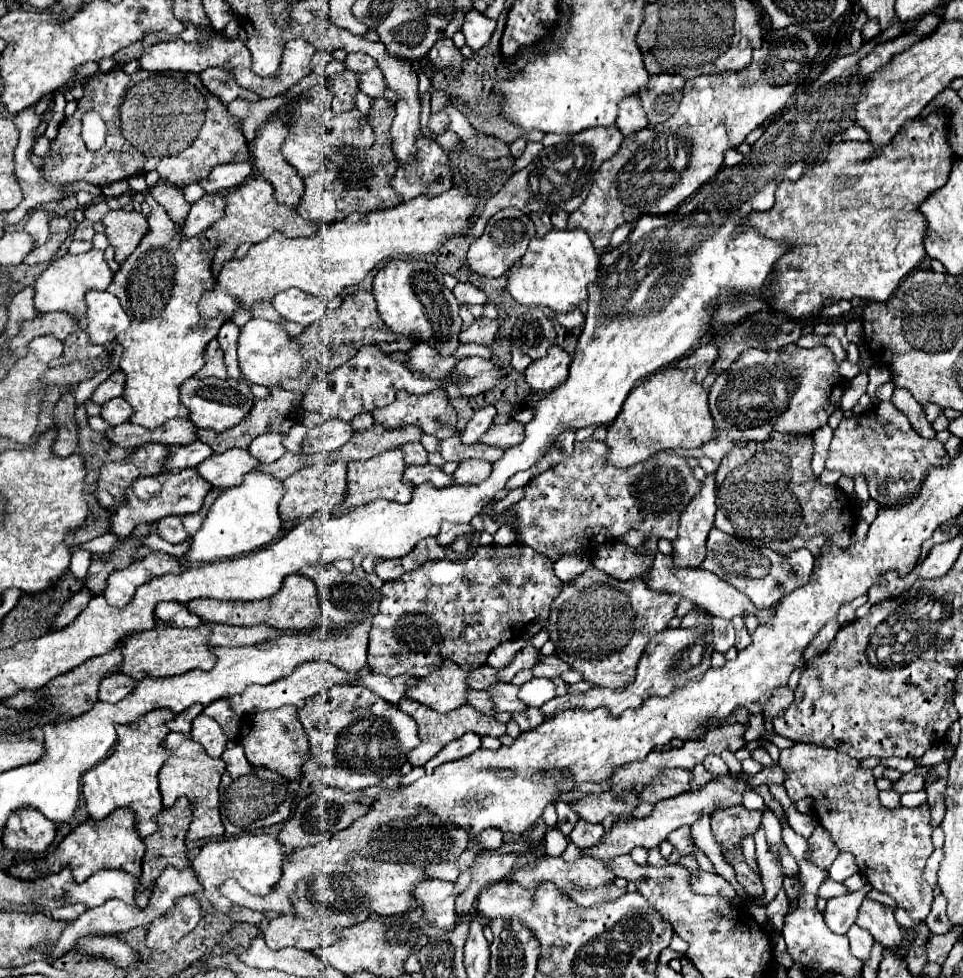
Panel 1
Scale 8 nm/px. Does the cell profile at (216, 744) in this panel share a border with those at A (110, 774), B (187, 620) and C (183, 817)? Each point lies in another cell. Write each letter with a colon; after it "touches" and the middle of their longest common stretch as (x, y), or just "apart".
A: apart
B: apart
C: apart

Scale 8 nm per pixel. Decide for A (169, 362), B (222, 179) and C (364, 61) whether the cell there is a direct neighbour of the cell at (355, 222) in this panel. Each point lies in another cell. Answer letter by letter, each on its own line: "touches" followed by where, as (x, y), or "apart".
A: touches (199, 309)
B: apart
C: apart

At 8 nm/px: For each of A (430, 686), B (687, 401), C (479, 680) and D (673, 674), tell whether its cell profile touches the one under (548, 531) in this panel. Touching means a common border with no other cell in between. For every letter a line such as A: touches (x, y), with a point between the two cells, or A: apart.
A: apart
B: touches (632, 464)
C: apart
D: apart

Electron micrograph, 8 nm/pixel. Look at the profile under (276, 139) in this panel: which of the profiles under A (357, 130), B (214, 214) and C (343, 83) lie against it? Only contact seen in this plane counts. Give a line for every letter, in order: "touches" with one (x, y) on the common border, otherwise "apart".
A: touches (285, 157)
B: apart
C: apart

